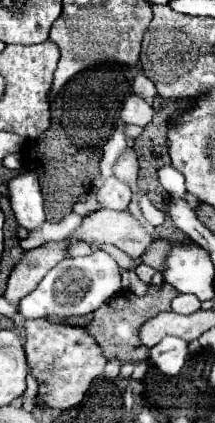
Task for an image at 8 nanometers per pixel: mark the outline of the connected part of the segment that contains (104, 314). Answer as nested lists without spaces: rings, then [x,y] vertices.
[[[164,283],[160,287],[150,285],[148,293],[142,297],[134,295],[132,291],[118,293],[116,297],[108,299],[100,309],[94,311],[94,319],[86,327],[86,331],[98,341],[98,345],[108,361],[118,359],[122,365],[130,363],[130,361],[146,361],[150,357],[150,349],[142,347],[142,343],[138,343],[138,329],[142,327],[142,323],[146,323],[154,315],[158,315],[162,311],[170,311],[170,301],[176,295],[178,295],[178,291],[174,287],[170,287],[168,283]]]

